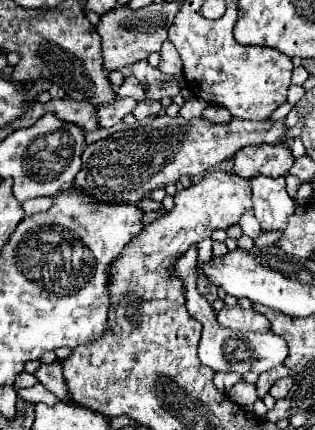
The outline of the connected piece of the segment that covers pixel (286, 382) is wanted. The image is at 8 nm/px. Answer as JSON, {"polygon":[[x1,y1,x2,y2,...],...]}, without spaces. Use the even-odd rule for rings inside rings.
{"polygon":[[291,377,279,379,279,381,275,381,275,385,271,387,271,391,269,391,269,393,271,393,275,399,283,399,283,397,287,397,287,393,289,393,291,385,293,385,293,379,291,379]]}

